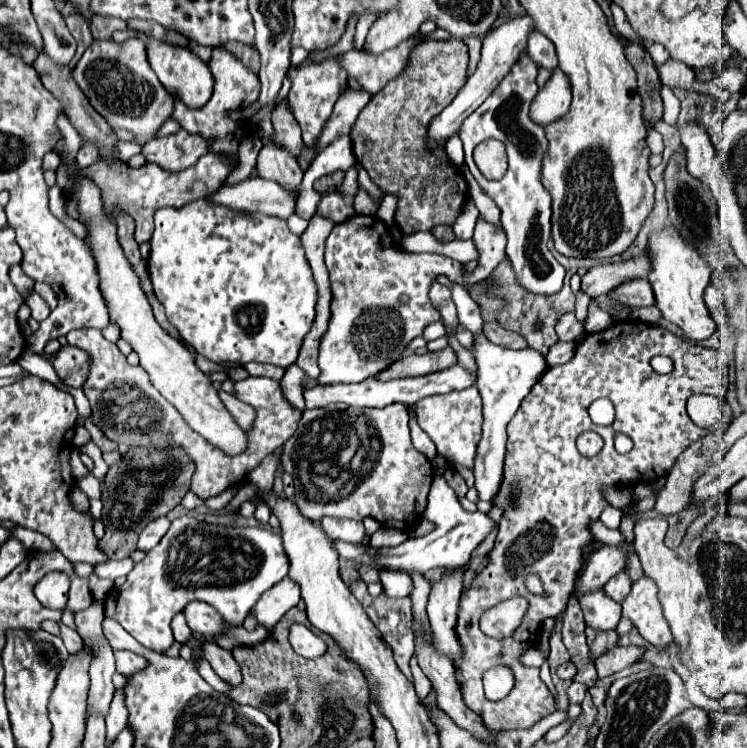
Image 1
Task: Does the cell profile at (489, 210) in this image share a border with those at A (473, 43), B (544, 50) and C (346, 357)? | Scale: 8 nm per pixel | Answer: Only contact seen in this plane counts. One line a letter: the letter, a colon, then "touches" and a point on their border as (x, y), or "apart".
A: apart
B: apart
C: touches (489, 222)

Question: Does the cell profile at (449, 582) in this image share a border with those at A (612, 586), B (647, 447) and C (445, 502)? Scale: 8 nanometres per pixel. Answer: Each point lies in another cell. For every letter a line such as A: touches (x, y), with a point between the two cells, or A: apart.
A: apart
B: touches (454, 627)
C: touches (455, 566)

